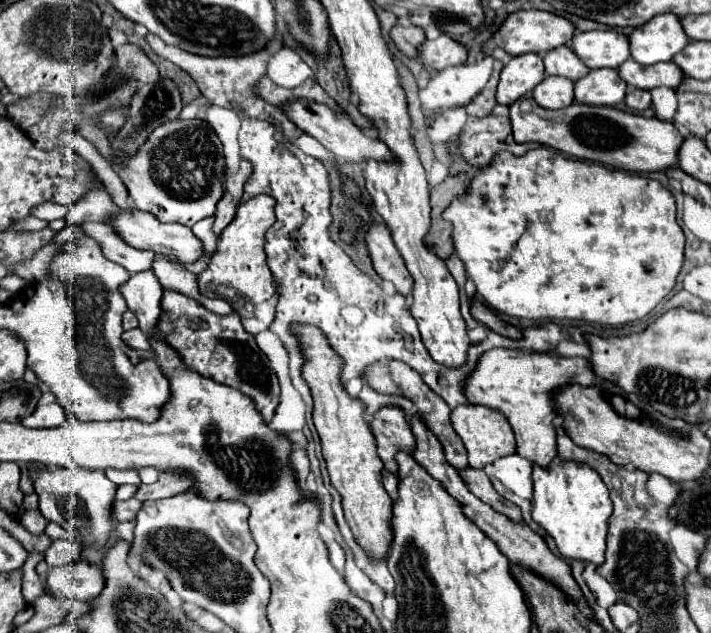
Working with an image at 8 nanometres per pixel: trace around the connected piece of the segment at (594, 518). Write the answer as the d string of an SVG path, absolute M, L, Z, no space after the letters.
M562 459L550 461L546 467L534 465L532 469L532 519L554 537L558 551L566 559L582 559L600 565L604 561L606 529L612 513L612 501L602 477L586 463Z

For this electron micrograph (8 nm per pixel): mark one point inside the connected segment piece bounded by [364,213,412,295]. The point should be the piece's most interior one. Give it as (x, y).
(387, 262)

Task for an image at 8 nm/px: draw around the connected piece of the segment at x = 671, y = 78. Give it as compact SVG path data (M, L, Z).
M628 59L618 67L618 73L628 85L648 91L662 85L670 89L678 89L678 85L686 79L682 69L674 65L674 61L658 63L658 65L640 65L634 59Z

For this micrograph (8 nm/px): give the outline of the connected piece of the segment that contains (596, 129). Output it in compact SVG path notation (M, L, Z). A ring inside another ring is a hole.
M520 97L510 105L512 135L518 143L540 143L564 151L576 159L596 161L626 171L666 171L676 167L678 149L684 141L670 121L618 111L614 107L594 107L572 103L562 109L542 109L532 97Z

